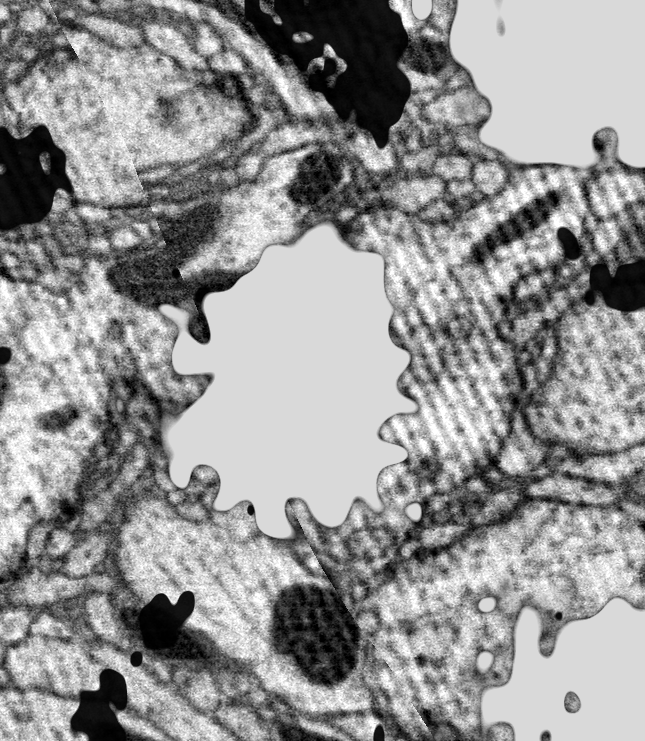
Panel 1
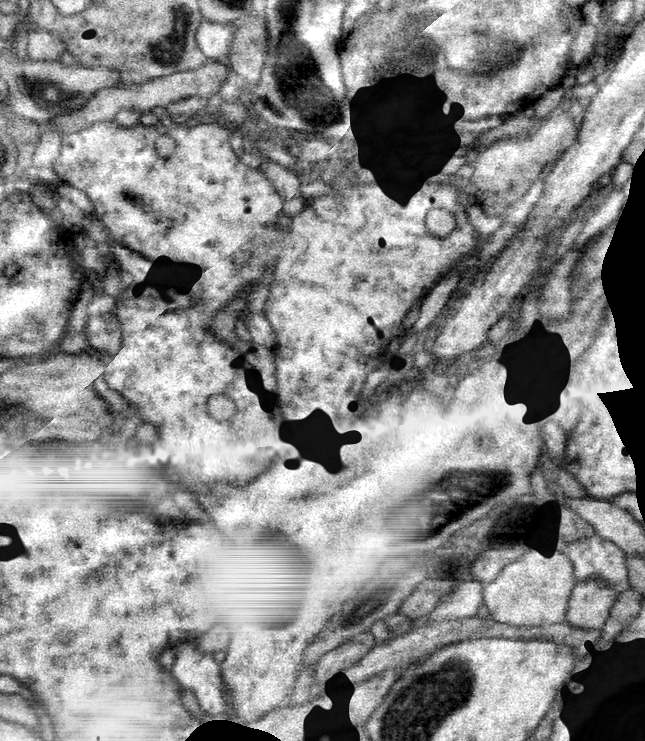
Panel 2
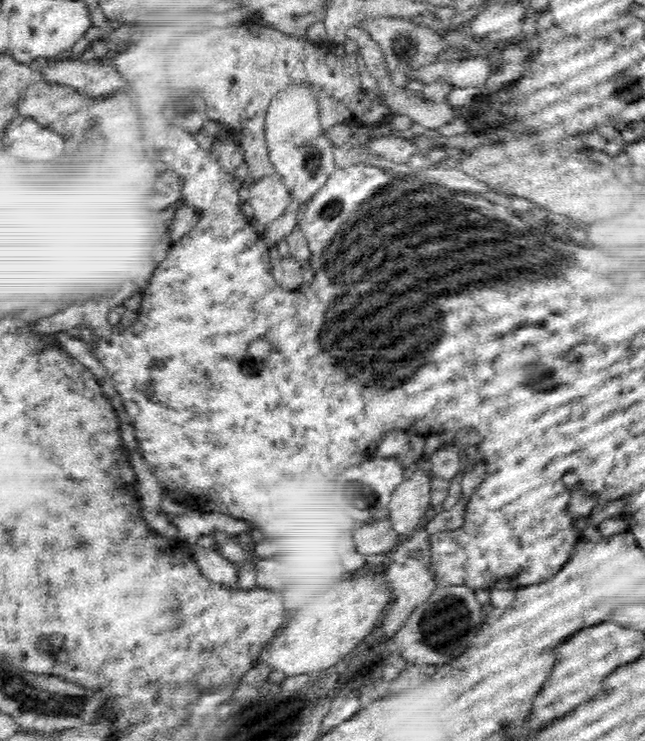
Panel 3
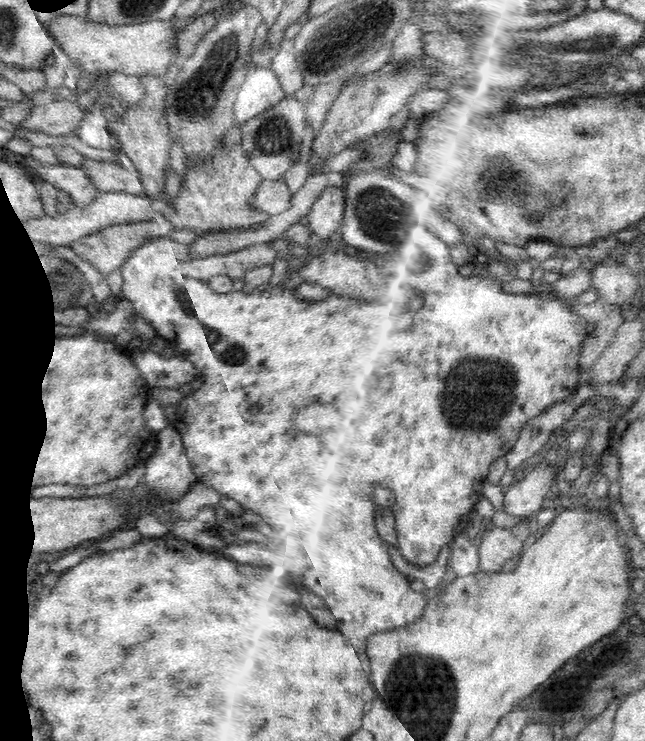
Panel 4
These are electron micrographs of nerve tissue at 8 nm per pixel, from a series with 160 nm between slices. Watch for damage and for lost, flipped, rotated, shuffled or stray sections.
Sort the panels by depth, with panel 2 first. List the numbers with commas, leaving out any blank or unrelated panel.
2, 4, 1, 3

